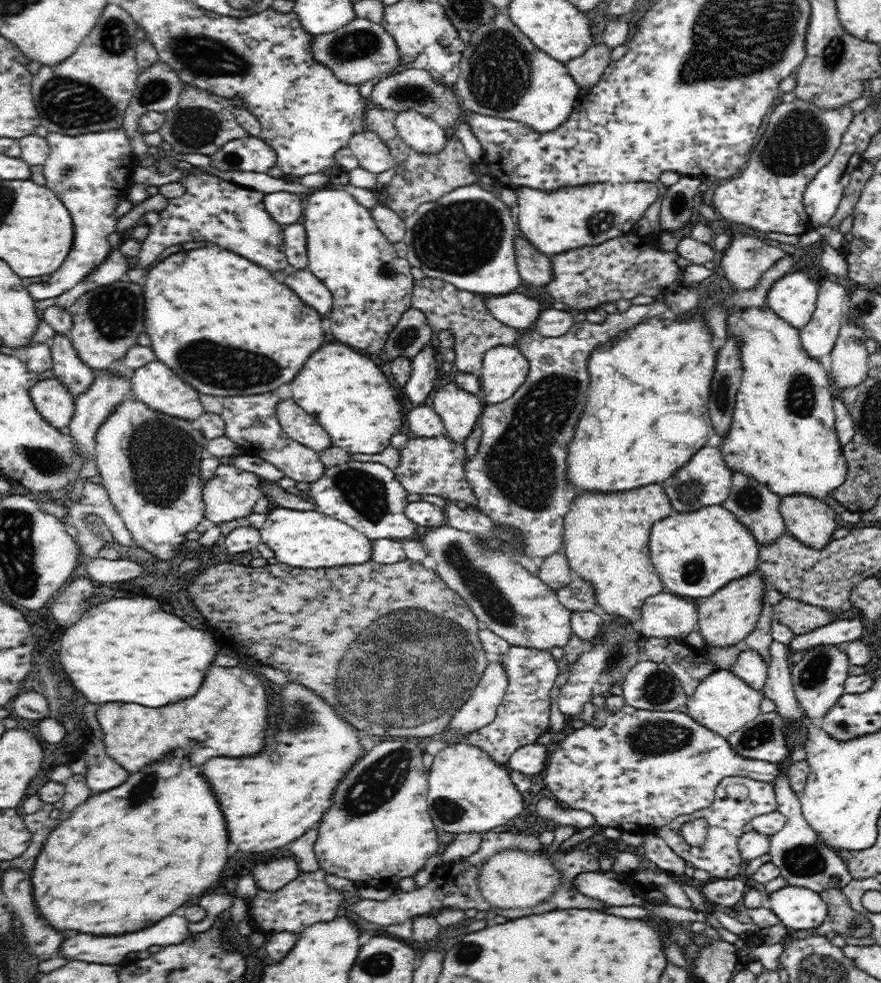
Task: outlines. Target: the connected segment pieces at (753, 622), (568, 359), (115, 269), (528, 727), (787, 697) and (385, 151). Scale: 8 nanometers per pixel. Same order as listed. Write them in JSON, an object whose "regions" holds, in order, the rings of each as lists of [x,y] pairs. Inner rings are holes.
{"regions":[[[[750,574],[743,579],[735,580],[719,592],[699,602],[697,611],[696,638],[699,644],[708,647],[731,647],[743,644],[745,638],[756,628],[760,609],[763,608],[765,596],[765,579],[758,574]]],[[[663,301],[630,305],[623,313],[608,315],[604,324],[578,322],[559,337],[547,337],[534,329],[526,329],[519,336],[516,348],[528,359],[528,376],[508,400],[483,407],[478,420],[481,426],[478,452],[464,468],[478,499],[476,507],[496,525],[516,530],[528,557],[544,560],[555,554],[564,539],[565,516],[576,497],[564,475],[566,452],[587,402],[590,355],[600,345],[656,314],[670,315]]],[[[116,247],[100,266],[97,266],[85,279],[82,279],[76,284],[74,288],[71,288],[68,292],[52,300],[35,301],[36,314],[39,320],[43,318],[42,314],[48,307],[60,307],[60,309],[67,310],[85,292],[91,291],[99,286],[114,284],[114,282],[124,279],[128,268],[132,266],[132,262],[132,259],[124,256],[124,253]]],[[[511,646],[507,652],[499,656],[494,653],[486,655],[490,663],[495,662],[504,667],[508,684],[503,700],[496,708],[494,720],[488,726],[474,731],[466,742],[486,752],[492,761],[496,761],[499,765],[506,765],[518,748],[534,743],[540,734],[546,732],[550,718],[550,704],[556,691],[554,682],[559,674],[559,666],[548,651],[532,648]]],[[[778,641],[770,644],[771,660],[767,663],[768,676],[763,692],[777,706],[777,713],[791,722],[800,722],[805,716],[798,706],[791,679],[789,647]]],[[[364,130],[355,134],[349,140],[349,147],[359,160],[360,167],[368,172],[380,174],[396,166],[396,158],[375,132]]]]}

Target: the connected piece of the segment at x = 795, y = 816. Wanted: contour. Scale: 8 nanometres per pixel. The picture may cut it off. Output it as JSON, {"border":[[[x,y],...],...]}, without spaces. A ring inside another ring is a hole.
{"border":[[[784,773],[773,782],[775,784],[777,811],[786,817],[786,824],[770,838],[770,860],[780,869],[780,877],[786,881],[786,886],[808,888],[821,893],[829,888],[844,888],[853,876],[847,864],[838,855],[838,852],[824,847],[814,829],[802,814],[801,803],[798,794],[790,789],[788,775]]]}

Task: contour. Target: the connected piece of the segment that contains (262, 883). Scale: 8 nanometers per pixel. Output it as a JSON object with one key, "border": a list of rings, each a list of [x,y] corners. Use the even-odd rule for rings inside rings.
{"border":[[[281,856],[255,865],[250,872],[254,875],[257,888],[276,890],[294,880],[302,871],[296,859]]]}

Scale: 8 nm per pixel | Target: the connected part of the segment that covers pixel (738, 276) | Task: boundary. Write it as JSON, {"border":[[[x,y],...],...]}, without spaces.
{"border":[[[748,233],[730,240],[728,248],[719,253],[716,263],[739,293],[755,289],[762,275],[785,256],[786,248],[782,245],[770,245]]]}

